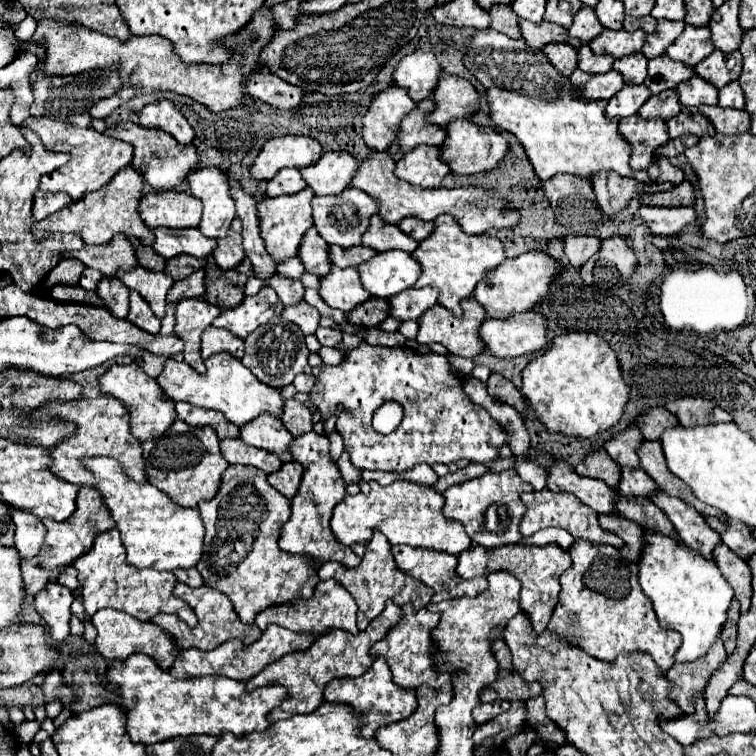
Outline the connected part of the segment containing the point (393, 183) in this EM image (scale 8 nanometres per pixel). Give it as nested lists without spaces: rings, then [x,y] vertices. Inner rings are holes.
[[[372,151],[364,161],[360,161],[360,173],[356,173],[356,177],[352,181],[354,187],[366,191],[368,195],[372,195],[380,201],[380,217],[388,223],[398,223],[406,217],[434,221],[438,215],[450,213],[458,221],[458,225],[470,235],[486,233],[492,227],[502,229],[502,227],[512,227],[518,223],[516,211],[502,213],[502,209],[506,207],[506,201],[496,191],[490,191],[484,187],[460,187],[460,189],[412,187],[394,175],[394,165],[396,165],[396,161],[390,157],[390,153]]]

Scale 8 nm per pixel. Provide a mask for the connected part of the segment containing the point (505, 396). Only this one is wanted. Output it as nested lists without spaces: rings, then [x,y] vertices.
[[[490,373],[488,377],[488,393],[494,395],[496,399],[516,407],[520,411],[520,415],[524,417],[524,411],[526,411],[526,403],[522,399],[522,395],[518,393],[518,389],[512,385],[512,381],[508,381],[504,375],[500,373]]]

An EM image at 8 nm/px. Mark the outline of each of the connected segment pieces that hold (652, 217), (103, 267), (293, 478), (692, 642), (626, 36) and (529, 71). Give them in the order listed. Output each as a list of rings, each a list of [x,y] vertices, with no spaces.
[[[640,207],[640,215],[650,227],[652,235],[658,237],[676,237],[686,225],[696,221],[696,211],[692,207]]]
[[[116,235],[116,237],[112,237],[112,241],[108,241],[104,245],[84,245],[80,251],[66,251],[66,253],[62,253],[62,257],[78,259],[86,267],[98,269],[110,277],[116,275],[116,271],[120,267],[132,269],[132,265],[136,265],[134,249],[124,235]]]
[[[290,461],[290,463],[284,463],[276,473],[270,473],[268,483],[284,497],[292,499],[300,487],[302,475],[304,475],[304,467],[300,467],[298,461]]]
[[[644,533],[644,537],[646,547],[638,563],[638,577],[642,591],[652,599],[660,625],[682,633],[682,645],[678,647],[674,661],[690,663],[702,659],[722,635],[734,591],[728,581],[724,581],[716,563],[692,553],[692,549],[688,549],[684,543],[652,533]]]
[[[604,29],[590,45],[590,49],[596,53],[596,55],[602,55],[602,53],[610,53],[614,55],[616,59],[624,57],[626,53],[634,53],[634,51],[640,51],[642,45],[644,45],[644,33],[640,29],[636,31],[610,31],[610,29]]]
[[[486,29],[486,31],[478,31],[478,35],[472,37],[468,55],[474,55],[474,59],[464,57],[464,65],[486,87],[486,97],[490,103],[490,119],[500,129],[506,129],[518,137],[518,141],[524,145],[526,155],[530,157],[530,163],[532,163],[536,175],[542,181],[546,181],[548,177],[554,177],[558,173],[570,173],[576,177],[590,179],[598,171],[616,171],[620,175],[634,177],[636,181],[640,181],[644,185],[654,183],[646,171],[634,171],[630,167],[628,161],[632,155],[632,147],[624,137],[620,137],[620,131],[618,131],[620,119],[606,117],[604,109],[606,109],[608,101],[580,99],[578,89],[572,87],[568,77],[562,77],[558,73],[558,69],[548,61],[548,57],[540,49],[528,47],[524,39],[510,39],[502,33]]]

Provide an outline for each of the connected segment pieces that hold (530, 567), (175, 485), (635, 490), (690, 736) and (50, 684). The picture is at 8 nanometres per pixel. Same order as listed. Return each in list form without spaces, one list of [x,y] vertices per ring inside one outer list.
[[[472,545],[468,551],[458,555],[458,567],[456,573],[464,579],[476,577],[476,575],[488,575],[492,571],[504,569],[518,577],[522,581],[520,589],[520,609],[528,613],[530,621],[534,623],[536,633],[542,633],[552,617],[554,607],[558,605],[558,593],[560,593],[560,575],[572,565],[572,559],[568,551],[560,549],[558,545],[502,545],[494,549],[486,549],[482,545]]]
[[[180,419],[164,435],[142,441],[142,449],[148,483],[168,493],[182,507],[196,507],[200,501],[212,499],[218,493],[222,473],[228,469],[228,461],[218,447],[216,431],[212,427],[190,427]]]
[[[622,469],[622,479],[618,485],[620,493],[626,497],[650,497],[660,491],[658,485],[644,473],[644,469]]]
[[[702,693],[696,699],[698,699],[698,707],[692,715],[686,715],[684,719],[672,719],[672,721],[662,723],[662,729],[670,733],[672,737],[676,737],[676,741],[680,741],[682,745],[692,745],[694,741],[702,739],[710,727]]]
[[[56,669],[50,671],[50,675],[46,675],[44,679],[44,695],[48,703],[60,699],[64,705],[68,705],[74,701],[74,693],[68,687],[62,687],[62,677],[60,677],[60,671]]]

